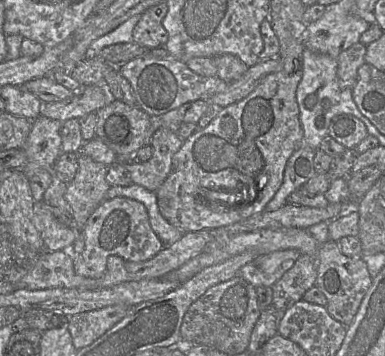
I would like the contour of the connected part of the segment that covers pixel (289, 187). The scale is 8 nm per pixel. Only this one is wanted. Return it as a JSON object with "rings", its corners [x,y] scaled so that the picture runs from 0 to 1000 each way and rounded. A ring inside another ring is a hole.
{"rings":[[[790,404],[756,435],[740,469],[735,514],[694,573],[694,593],[717,593],[735,581],[761,539],[782,531],[823,489],[816,472],[818,430],[821,421]]]}

